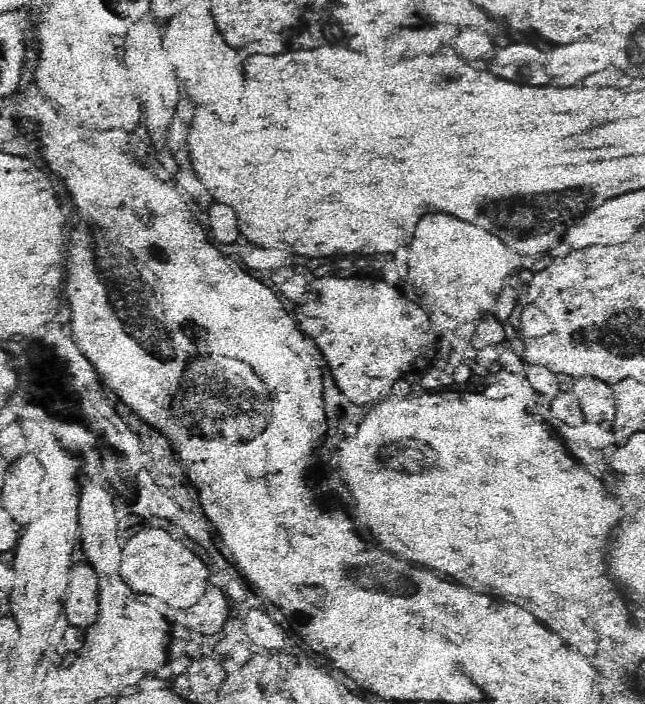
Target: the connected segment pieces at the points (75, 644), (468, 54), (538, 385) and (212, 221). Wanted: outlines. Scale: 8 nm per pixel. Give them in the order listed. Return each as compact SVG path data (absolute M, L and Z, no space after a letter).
M69 626L67 632L65 632L65 638L63 638L63 646L65 646L69 652L79 652L81 646L83 646L83 634L81 634L81 630Z
M463 28L455 36L455 48L459 56L465 60L479 60L479 58L487 58L493 52L493 42L483 32Z
M527 364L527 366L525 366L525 376L527 376L527 380L531 382L531 386L533 386L539 394L547 396L549 400L559 394L559 386L555 384L555 378L553 378L553 374L551 374L547 368L537 366L537 364Z
M211 200L207 208L209 208L208 226L214 239L220 244L235 242L239 236L239 230L237 230L235 212L231 210L231 206Z

